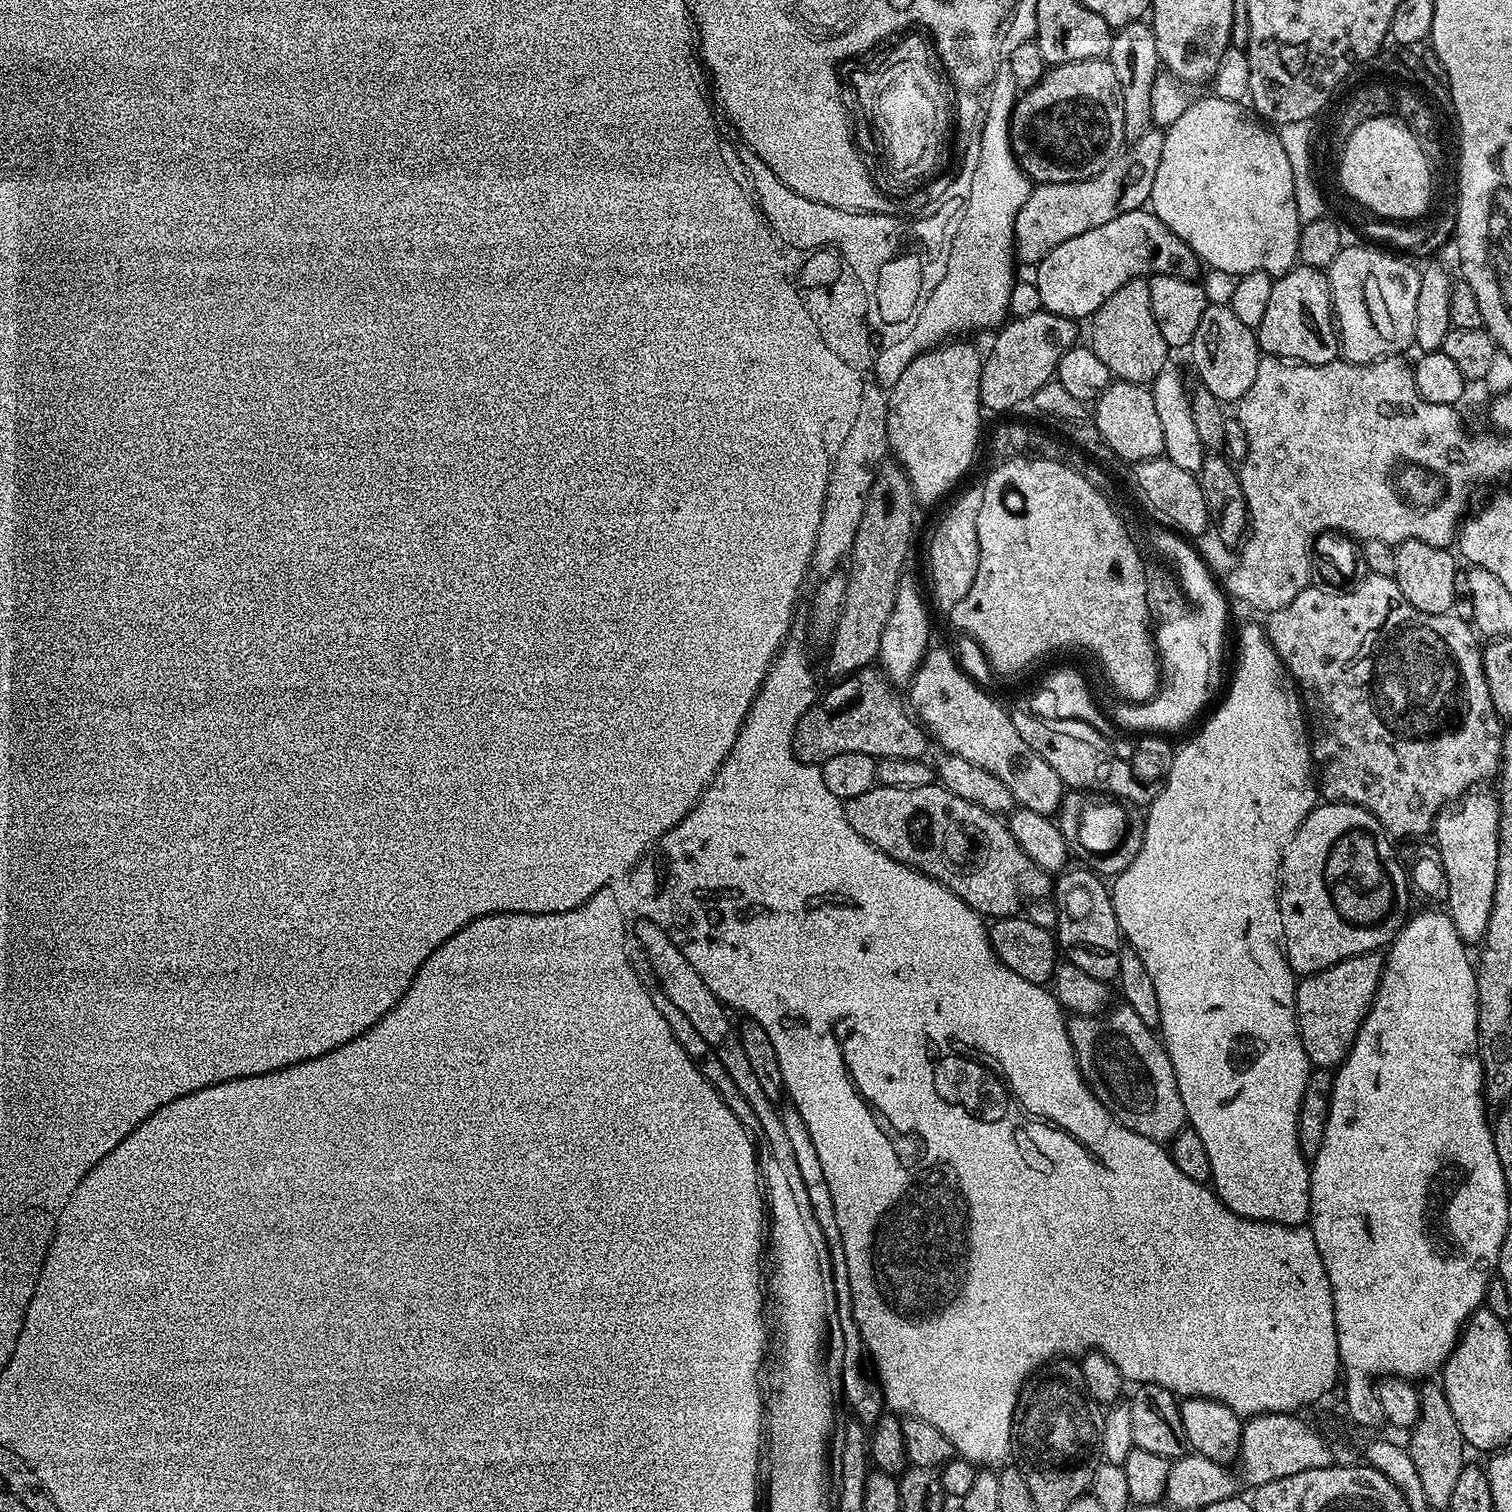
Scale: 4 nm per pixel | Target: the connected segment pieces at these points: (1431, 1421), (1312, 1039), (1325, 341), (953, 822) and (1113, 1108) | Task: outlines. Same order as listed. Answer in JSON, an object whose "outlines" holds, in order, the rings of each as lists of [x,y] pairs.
{"outlines":[[[[1439,1383],[1419,1385],[1420,1394],[1420,1417],[1416,1420],[1416,1425],[1410,1429],[1412,1436],[1412,1445],[1407,1445],[1407,1451],[1414,1460],[1414,1467],[1418,1470],[1418,1478],[1422,1478],[1422,1490],[1426,1493],[1429,1502],[1434,1502],[1434,1510],[1436,1510],[1436,1500],[1438,1498],[1450,1497],[1454,1493],[1454,1486],[1457,1485],[1458,1476],[1466,1463],[1466,1445],[1464,1443],[1464,1435],[1462,1430],[1458,1430],[1458,1422],[1454,1422],[1454,1410],[1450,1410],[1450,1402],[1446,1402],[1446,1394],[1443,1387]]],[[[1383,951],[1363,952],[1350,956],[1321,972],[1305,976],[1296,986],[1296,1025],[1309,1065],[1335,1069],[1343,1064],[1356,1040],[1362,1022],[1367,1018],[1384,972]]],[[[1293,259],[1293,264],[1288,264],[1277,275],[1276,285],[1274,286],[1274,298],[1270,298],[1270,314],[1264,322],[1262,329],[1263,335],[1266,337],[1266,344],[1269,349],[1279,350],[1281,352],[1293,352],[1294,354],[1302,354],[1311,360],[1329,360],[1331,356],[1341,355],[1345,351],[1346,341],[1344,339],[1344,330],[1341,321],[1338,319],[1338,309],[1336,307],[1336,291],[1332,288],[1332,273],[1327,267],[1313,260]]],[[[939,782],[917,788],[871,788],[866,790],[866,794],[858,794],[858,798],[844,801],[844,816],[852,829],[866,842],[890,858],[900,860],[909,868],[945,884],[955,896],[962,898],[962,902],[979,912],[981,917],[1021,915],[1028,905],[1047,897],[1053,891],[1053,877],[1038,867],[1028,857],[1026,850],[1022,850],[1022,846],[1018,846],[1014,834],[1001,817],[982,810],[982,806],[974,806],[974,802],[966,802],[966,798],[958,798],[958,794]]],[[[1123,1002],[1117,1004],[1117,1008],[1113,1007],[1107,1015],[1073,1015],[1068,1020],[1070,1042],[1080,1067],[1080,1073],[1085,1078],[1091,1077],[1092,1052],[1104,1052],[1104,1056],[1100,1056],[1096,1060],[1096,1072],[1100,1075],[1101,1088],[1099,1088],[1098,1095],[1101,1100],[1110,1101],[1110,1111],[1116,1121],[1122,1126],[1126,1126],[1129,1132],[1142,1134],[1142,1138],[1170,1142],[1188,1124],[1186,1106],[1182,1106],[1182,1094],[1178,1094],[1178,1082],[1174,1078],[1174,1066],[1170,1062],[1168,1051],[1164,1049],[1159,1035],[1153,1029],[1148,1028],[1146,1022],[1142,1022],[1142,1018],[1138,1018],[1138,1014],[1134,1014],[1130,1005]]]]}

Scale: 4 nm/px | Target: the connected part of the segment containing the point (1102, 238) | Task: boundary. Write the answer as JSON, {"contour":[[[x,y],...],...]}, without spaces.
{"contour":[[[1129,211],[1106,222],[1106,226],[1079,232],[1070,238],[1062,238],[1062,242],[1054,242],[1051,252],[1039,257],[1040,265],[1036,268],[1034,283],[1040,290],[1043,303],[1049,309],[1059,310],[1064,314],[1084,312],[1087,308],[1088,311],[1094,310],[1103,300],[1110,298],[1110,294],[1122,290],[1128,284],[1143,282],[1149,276],[1170,278],[1193,290],[1201,290],[1200,288],[1207,286],[1214,268],[1199,246],[1190,242],[1190,238],[1183,236],[1174,226],[1167,224],[1162,217],[1156,215],[1155,211],[1140,211]]]}

